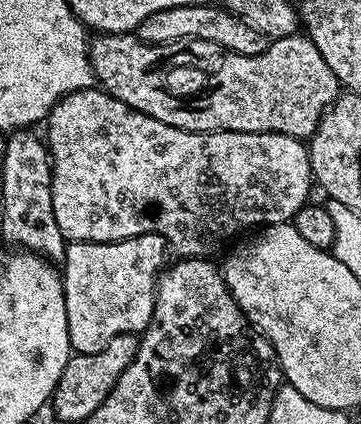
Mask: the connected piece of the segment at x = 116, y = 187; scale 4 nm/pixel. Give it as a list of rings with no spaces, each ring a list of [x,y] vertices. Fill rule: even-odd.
[[[93,87],[79,89],[56,104],[48,112],[46,126],[48,125],[48,137],[46,144],[52,158],[52,206],[54,207],[54,219],[58,219],[58,231],[62,231],[65,242],[93,241],[94,243],[110,243],[121,241],[127,237],[141,237],[147,233],[162,235],[173,250],[180,252],[181,258],[203,257],[211,258],[212,252],[223,241],[231,239],[235,233],[243,229],[255,230],[266,225],[283,225],[291,222],[292,218],[302,206],[309,204],[308,192],[314,189],[312,168],[310,167],[310,155],[308,146],[301,138],[282,135],[281,133],[235,133],[234,131],[218,131],[217,133],[191,133],[178,127],[170,127],[126,103],[122,103],[117,97],[112,97],[104,92],[103,88]]]

